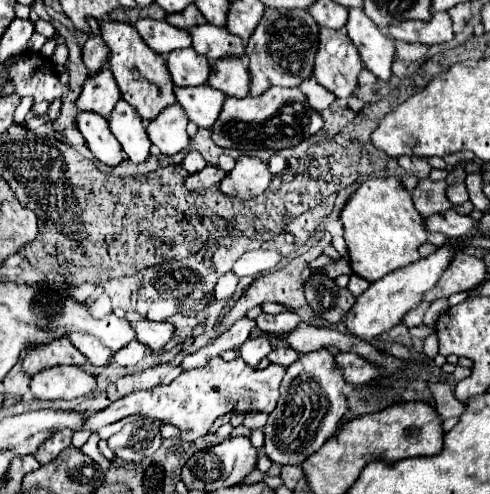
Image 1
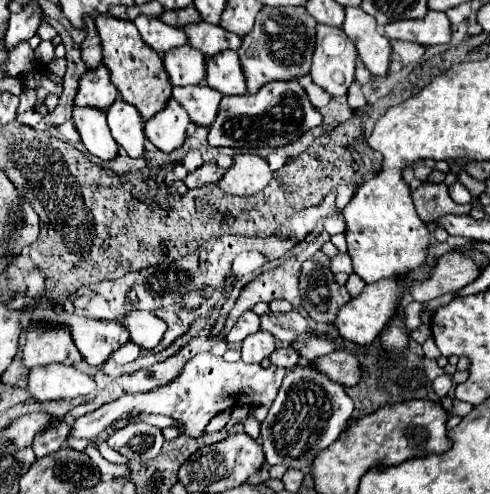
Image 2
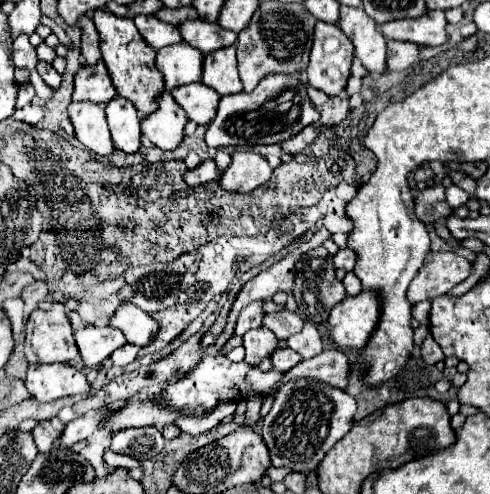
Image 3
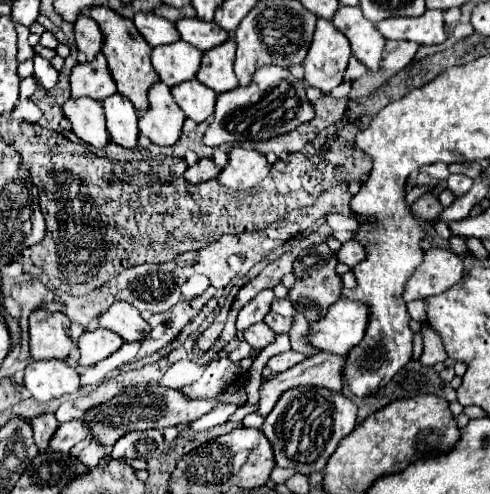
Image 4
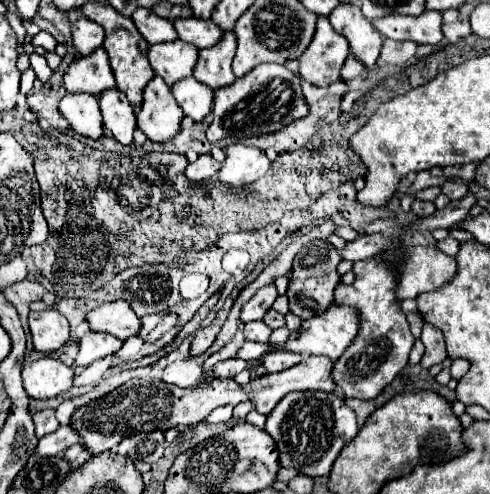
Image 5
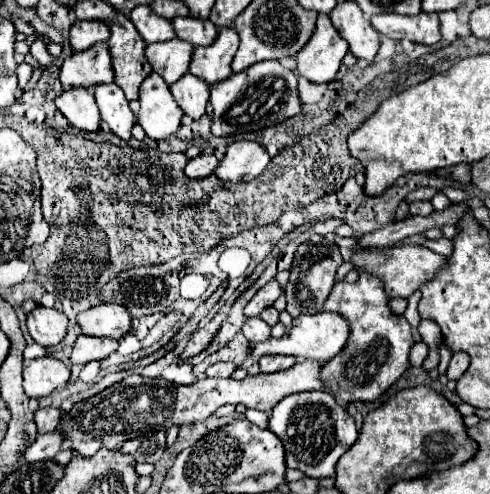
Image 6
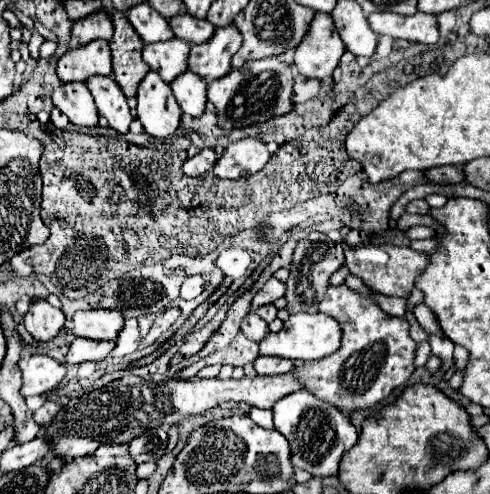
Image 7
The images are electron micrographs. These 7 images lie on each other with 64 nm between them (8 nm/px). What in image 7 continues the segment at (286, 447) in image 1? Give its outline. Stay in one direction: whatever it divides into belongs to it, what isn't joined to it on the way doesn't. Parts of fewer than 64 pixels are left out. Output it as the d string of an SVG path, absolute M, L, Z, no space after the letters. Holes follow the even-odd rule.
M306 390L292 392L284 396L278 404L274 404L274 426L282 432L292 448L292 464L294 468L302 468L312 476L338 476L342 456L358 442L356 428L350 418L336 410L332 404L314 398ZM314 440L320 440L314 446Z

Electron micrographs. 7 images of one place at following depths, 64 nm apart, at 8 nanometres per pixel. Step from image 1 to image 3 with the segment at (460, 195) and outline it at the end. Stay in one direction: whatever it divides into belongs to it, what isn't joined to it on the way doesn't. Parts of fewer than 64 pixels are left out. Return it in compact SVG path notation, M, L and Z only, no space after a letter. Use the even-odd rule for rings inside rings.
M450 186L450 188L446 190L446 200L448 200L448 204L450 204L452 208L456 208L456 206L462 206L464 200L468 200L468 194L466 194L464 190L460 190L458 186Z

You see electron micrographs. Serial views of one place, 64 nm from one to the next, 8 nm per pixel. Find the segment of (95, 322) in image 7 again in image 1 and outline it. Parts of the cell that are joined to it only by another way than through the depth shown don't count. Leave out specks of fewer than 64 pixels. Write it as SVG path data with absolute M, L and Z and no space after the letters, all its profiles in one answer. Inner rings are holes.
M140 320L132 322L132 328L136 332L136 340L148 346L152 352L158 352L170 338L172 338L172 324L168 322L154 322L154 320Z

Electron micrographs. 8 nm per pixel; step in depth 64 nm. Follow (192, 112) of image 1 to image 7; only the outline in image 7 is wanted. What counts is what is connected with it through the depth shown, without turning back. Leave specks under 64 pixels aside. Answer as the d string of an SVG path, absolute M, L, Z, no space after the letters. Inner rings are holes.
M184 72L180 74L172 84L172 92L182 108L184 114L190 116L202 116L204 108L206 108L206 80L200 80L200 76L196 76L194 72Z

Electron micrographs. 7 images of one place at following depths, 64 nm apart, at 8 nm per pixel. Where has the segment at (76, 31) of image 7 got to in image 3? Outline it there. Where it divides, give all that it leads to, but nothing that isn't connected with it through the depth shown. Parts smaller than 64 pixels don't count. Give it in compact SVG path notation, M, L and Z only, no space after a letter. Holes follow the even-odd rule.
M82 16L78 22L82 30L82 54L86 58L86 64L96 64L100 60L100 34L96 32L94 20L90 16Z

